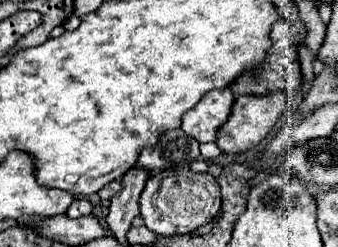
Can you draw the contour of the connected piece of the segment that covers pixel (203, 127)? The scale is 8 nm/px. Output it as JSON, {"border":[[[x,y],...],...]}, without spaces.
{"border":[[[228,88],[204,94],[202,100],[182,118],[182,130],[198,142],[216,142],[218,130],[226,124],[232,112],[232,104],[234,96]]]}

